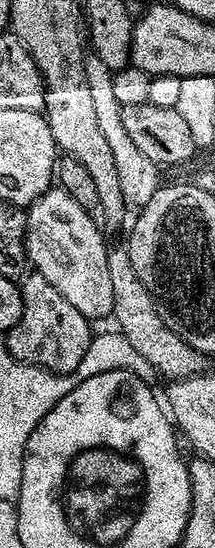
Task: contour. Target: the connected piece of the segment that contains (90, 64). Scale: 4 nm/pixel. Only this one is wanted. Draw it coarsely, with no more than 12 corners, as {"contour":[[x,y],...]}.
{"contour":[[85,56],[85,79],[117,167],[124,206],[142,209],[161,184],[160,166],[125,131],[113,71]]}

